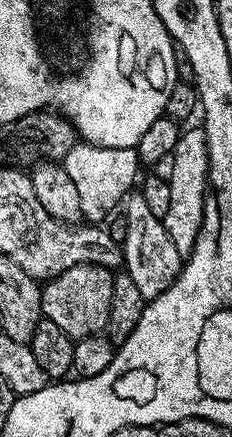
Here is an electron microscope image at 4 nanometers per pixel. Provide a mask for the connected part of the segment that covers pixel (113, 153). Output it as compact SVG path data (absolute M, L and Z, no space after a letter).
M83 141L76 142L74 149L66 153L62 164L78 187L81 211L85 220L92 225L103 224L121 206L122 200L133 190L142 171L135 147L97 147L94 143Z

